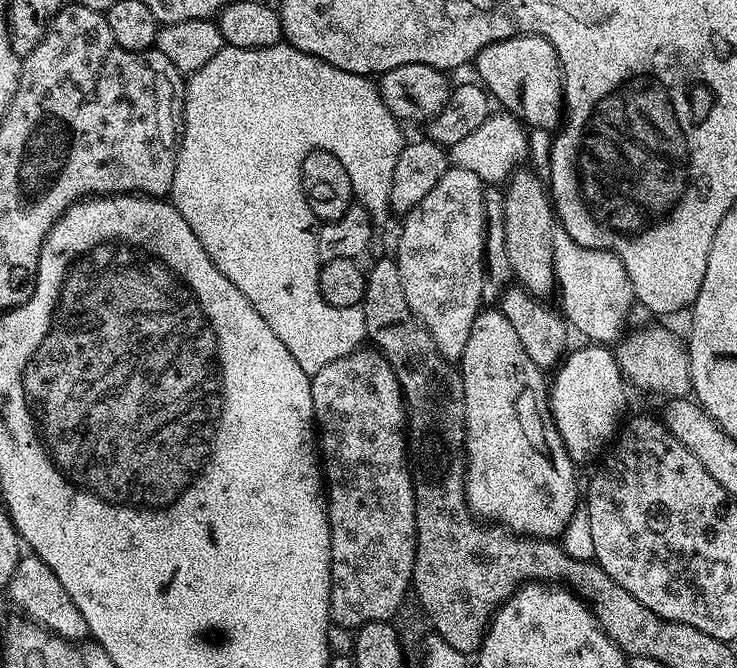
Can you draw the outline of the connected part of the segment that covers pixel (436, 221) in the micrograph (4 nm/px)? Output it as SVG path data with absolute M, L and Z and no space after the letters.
M449 167L448 173L438 182L438 186L434 186L434 190L430 190L430 194L426 194L426 198L422 198L422 202L418 202L411 212L403 217L404 229L400 232L400 245L396 248L394 259L398 266L398 274L402 274L402 290L406 290L406 302L410 306L410 310L420 320L424 328L430 334L430 338L438 346L440 355L446 357L450 362L459 361L460 356L466 350L466 338L470 338L470 330L474 326L474 318L482 311L482 286L484 285L484 229L486 221L484 219L484 190L485 185L474 174L470 174L470 170L462 170L461 168Z

